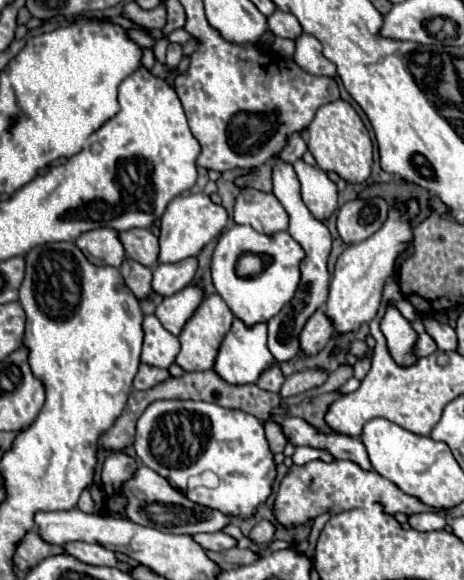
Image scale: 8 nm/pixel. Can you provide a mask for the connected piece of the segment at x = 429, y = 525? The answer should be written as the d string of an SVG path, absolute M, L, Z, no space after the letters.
M417 513L409 517L409 523L417 531L439 531L445 529L447 519L439 513Z

